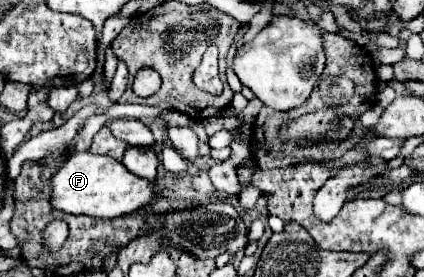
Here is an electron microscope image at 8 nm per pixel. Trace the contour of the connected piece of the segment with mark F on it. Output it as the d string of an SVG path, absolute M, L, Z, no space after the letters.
M90 151L72 153L58 171L50 177L50 205L58 211L72 215L90 215L90 217L120 217L146 207L156 199L156 185L132 175L120 161Z

